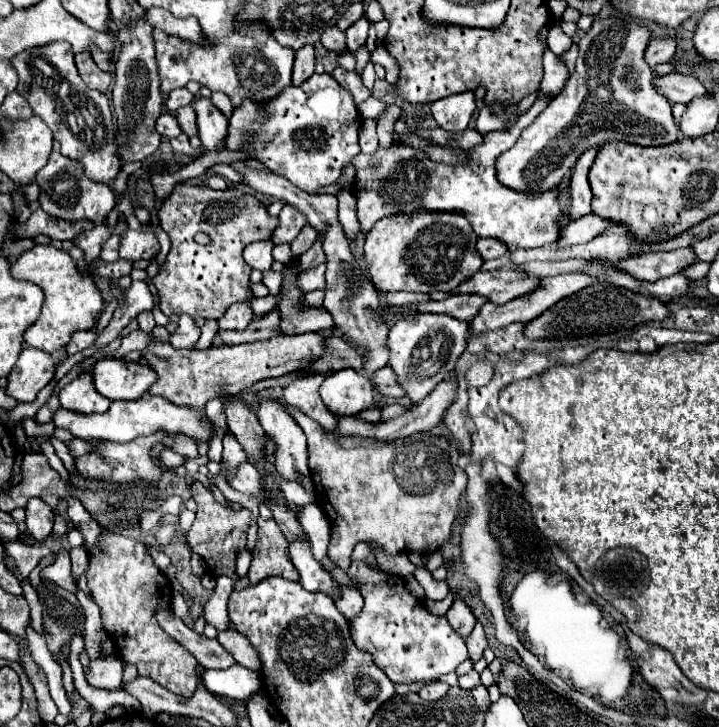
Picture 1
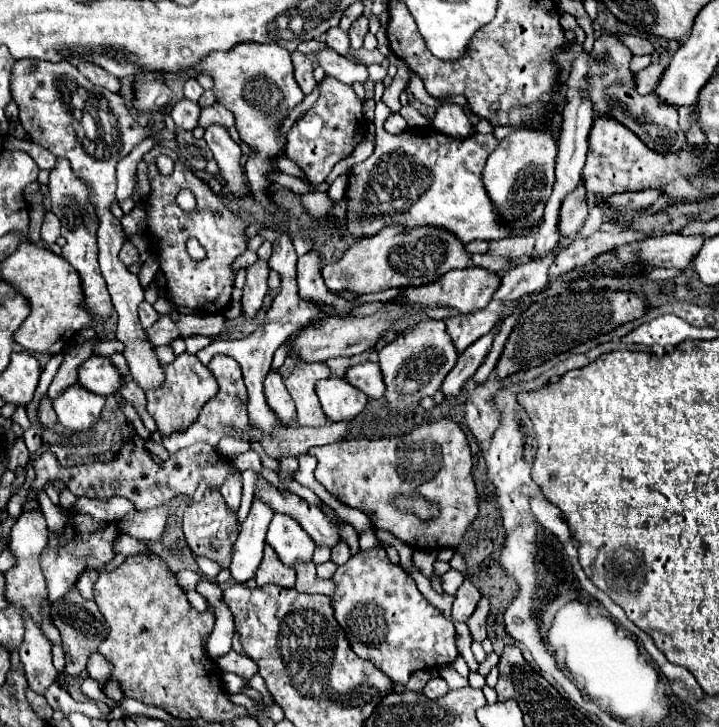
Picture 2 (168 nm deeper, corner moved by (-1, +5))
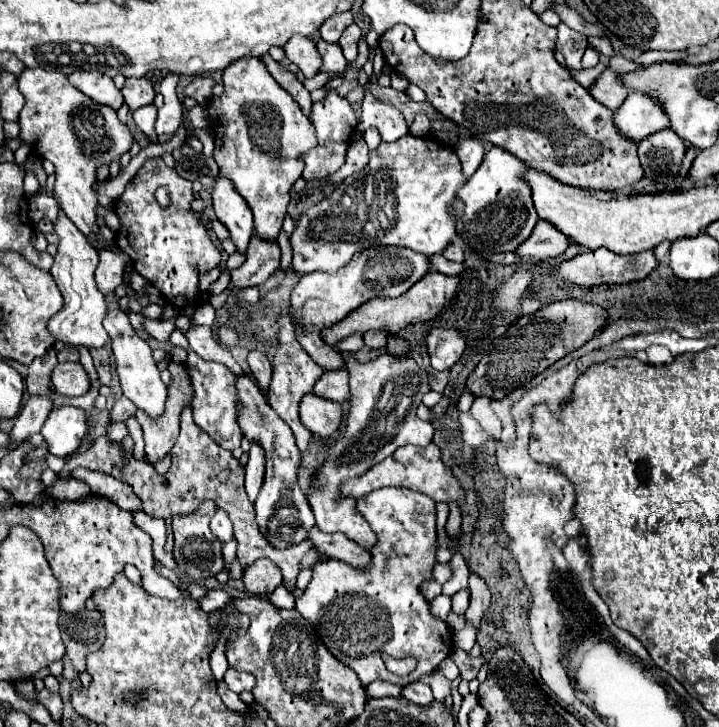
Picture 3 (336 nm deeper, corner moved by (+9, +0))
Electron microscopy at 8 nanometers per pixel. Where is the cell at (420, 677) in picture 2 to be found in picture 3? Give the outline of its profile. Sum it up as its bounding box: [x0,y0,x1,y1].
[366,682,402,698]

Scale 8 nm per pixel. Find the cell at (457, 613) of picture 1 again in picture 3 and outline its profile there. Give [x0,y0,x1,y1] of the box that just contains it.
[452,590,470,616]

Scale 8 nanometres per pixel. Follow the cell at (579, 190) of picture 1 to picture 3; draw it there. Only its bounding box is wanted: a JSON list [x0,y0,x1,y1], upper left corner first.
[516,220,570,262]

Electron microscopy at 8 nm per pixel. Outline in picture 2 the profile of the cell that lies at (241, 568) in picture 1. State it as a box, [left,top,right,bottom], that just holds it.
[230,493,274,583]

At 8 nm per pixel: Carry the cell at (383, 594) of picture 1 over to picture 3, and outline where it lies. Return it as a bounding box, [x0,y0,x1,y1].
[296,488,454,686]

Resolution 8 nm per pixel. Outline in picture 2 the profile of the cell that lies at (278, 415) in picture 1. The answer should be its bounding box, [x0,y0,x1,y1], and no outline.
[264,371,296,423]

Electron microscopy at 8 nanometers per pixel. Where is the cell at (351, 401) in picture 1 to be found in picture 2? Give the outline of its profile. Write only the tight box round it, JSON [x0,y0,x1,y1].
[316,377,368,423]

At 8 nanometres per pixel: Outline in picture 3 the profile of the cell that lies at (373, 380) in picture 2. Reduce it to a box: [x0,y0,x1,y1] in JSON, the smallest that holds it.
[314,368,350,402]

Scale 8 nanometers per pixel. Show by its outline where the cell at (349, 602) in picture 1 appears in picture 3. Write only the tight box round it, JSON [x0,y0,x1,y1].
[58,408,312,592]

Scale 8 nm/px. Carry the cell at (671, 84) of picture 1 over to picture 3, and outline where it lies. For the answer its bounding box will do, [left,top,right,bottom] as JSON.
[590,70,630,110]

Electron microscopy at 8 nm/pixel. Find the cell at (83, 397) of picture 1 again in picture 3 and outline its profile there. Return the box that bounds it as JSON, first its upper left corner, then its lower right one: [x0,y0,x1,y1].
[42,406,86,458]

